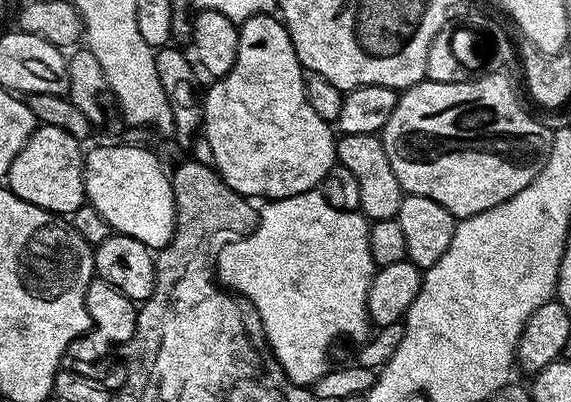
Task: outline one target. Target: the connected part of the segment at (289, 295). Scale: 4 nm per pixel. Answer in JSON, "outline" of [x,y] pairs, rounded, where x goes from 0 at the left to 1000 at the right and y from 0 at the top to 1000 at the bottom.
{"outline":[[[560,473],[531,478],[520,488],[494,493],[492,498],[471,498],[461,515],[448,570],[443,565],[427,600],[410,602],[389,624],[389,644],[385,644],[387,677],[401,706],[413,709],[415,724],[422,726],[426,744],[436,746],[452,771],[452,781],[459,791],[459,811],[469,843],[469,858],[476,866],[476,883],[490,903],[499,930],[511,943],[511,953],[527,960],[546,960],[552,958],[557,940],[564,940],[567,930],[576,925],[574,873],[580,871],[581,853],[587,846],[595,846],[601,836],[609,846],[637,846],[644,836],[644,816],[648,818],[644,724],[651,709],[653,684],[662,667],[662,659],[651,649],[648,627],[648,602],[644,600],[648,557],[629,525],[601,527],[585,512],[578,512],[578,502],[571,502],[567,480]]]}

